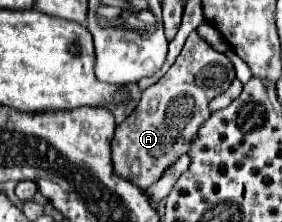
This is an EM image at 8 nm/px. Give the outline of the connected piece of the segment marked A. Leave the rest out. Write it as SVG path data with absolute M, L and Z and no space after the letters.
M191 33L183 45L183 51L171 65L171 69L155 85L151 85L149 89L143 91L143 97L141 97L139 105L135 107L135 111L121 125L117 125L115 137L111 141L115 173L119 177L135 183L141 189L147 189L149 185L153 185L163 175L165 167L173 165L183 153L189 151L189 143L193 143L193 139L197 137L201 123L205 123L205 119L209 119L209 113L211 113L209 101L213 97L217 97L219 93L223 93L231 85L233 79L235 79L235 69L233 69L231 61L223 53L217 53L211 45L207 45L197 33Z

